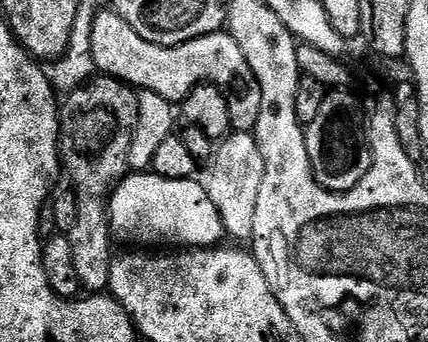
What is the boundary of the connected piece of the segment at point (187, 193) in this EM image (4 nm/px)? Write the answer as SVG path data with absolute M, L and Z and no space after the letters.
M146 171L124 177L108 201L111 236L132 247L215 248L225 238L223 221L205 186L197 181L195 178L166 180Z

